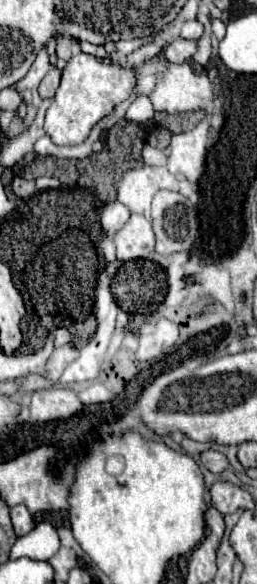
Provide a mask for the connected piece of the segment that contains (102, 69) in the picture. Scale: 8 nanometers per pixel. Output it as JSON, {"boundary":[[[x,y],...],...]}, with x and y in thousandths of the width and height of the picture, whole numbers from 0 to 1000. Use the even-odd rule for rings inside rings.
{"boundary":[[[331,91],[284,94],[245,118],[237,146],[206,166],[198,183],[183,187],[175,228],[198,235],[198,241],[214,248],[323,245],[354,228],[354,221],[409,197],[424,197],[471,173],[502,166],[502,159],[525,149],[525,125],[518,125],[525,115],[541,115],[525,94],[494,101],[494,111],[432,111]]]}

